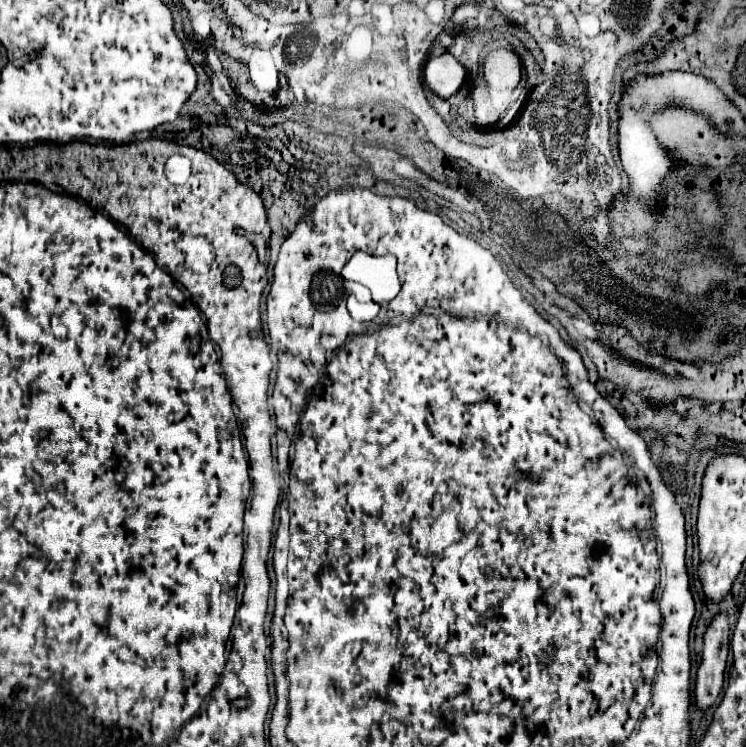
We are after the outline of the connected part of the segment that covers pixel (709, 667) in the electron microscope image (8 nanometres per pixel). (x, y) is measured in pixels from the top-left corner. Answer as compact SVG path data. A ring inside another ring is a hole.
M718 614L704 634L704 654L702 654L702 664L698 666L696 690L694 690L694 704L698 710L710 708L722 690L728 640L730 640L728 616Z

